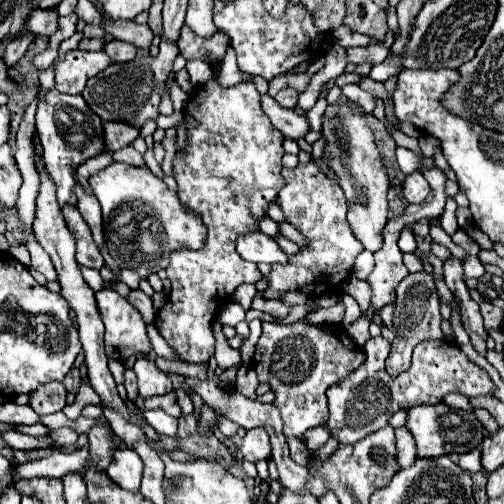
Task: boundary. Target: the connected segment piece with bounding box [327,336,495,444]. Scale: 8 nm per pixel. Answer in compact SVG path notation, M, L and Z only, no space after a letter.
M371 338L365 344L367 362L351 372L345 380L327 390L329 398L329 434L337 438L339 444L355 444L371 432L377 432L397 410L407 410L419 404L437 404L449 392L461 392L469 398L493 394L495 386L491 378L473 364L455 344L445 340L421 342L413 350L413 364L407 372L391 378L385 372L385 360L391 352L391 344L383 338Z

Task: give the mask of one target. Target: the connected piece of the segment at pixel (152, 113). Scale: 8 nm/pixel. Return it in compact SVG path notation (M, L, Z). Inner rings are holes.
M161 38L161 48L157 58L135 58L127 64L111 64L101 74L87 80L83 98L101 116L101 120L117 120L117 122L129 122L133 126L143 126L145 120L159 116L159 102L163 96L165 78L171 72L173 60L179 54L177 42L169 42Z

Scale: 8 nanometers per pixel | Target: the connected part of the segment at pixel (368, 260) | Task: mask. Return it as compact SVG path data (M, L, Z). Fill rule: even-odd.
M361 252L361 254L357 256L357 260L355 260L353 274L355 274L359 280L365 280L371 270L373 270L373 254L371 254L371 252Z

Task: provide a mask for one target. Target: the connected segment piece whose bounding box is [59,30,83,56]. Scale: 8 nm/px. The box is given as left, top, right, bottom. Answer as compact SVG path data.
M79 30L79 32L75 32L71 38L67 38L67 40L63 40L61 42L61 50L59 50L59 56L65 56L69 50L75 50L77 46L79 46L79 42L81 42L81 38L83 38L83 32Z

